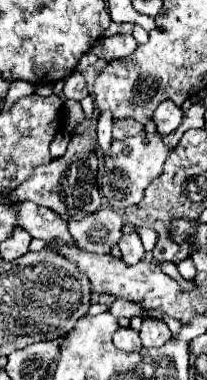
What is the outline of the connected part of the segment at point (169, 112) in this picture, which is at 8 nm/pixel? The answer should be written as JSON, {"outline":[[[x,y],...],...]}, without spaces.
{"outline":[[[166,100],[166,102],[162,102],[162,104],[156,108],[152,120],[156,122],[158,134],[170,134],[170,132],[174,132],[174,130],[182,124],[184,112],[182,112],[182,108],[176,106],[172,100]]]}

